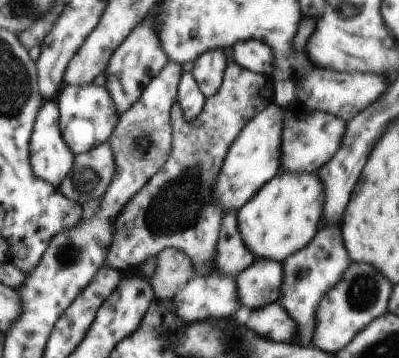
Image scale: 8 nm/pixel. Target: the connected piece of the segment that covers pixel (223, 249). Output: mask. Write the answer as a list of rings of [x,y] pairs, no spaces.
[[[237,211],[226,212],[221,218],[215,269],[222,275],[237,277],[255,260],[256,257],[249,251],[249,248],[246,248],[242,240],[237,223]]]

